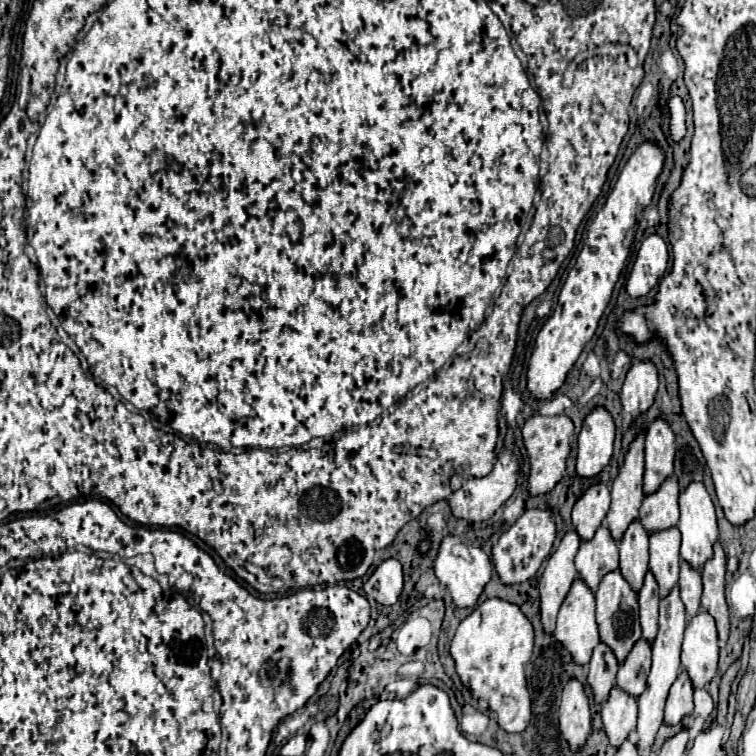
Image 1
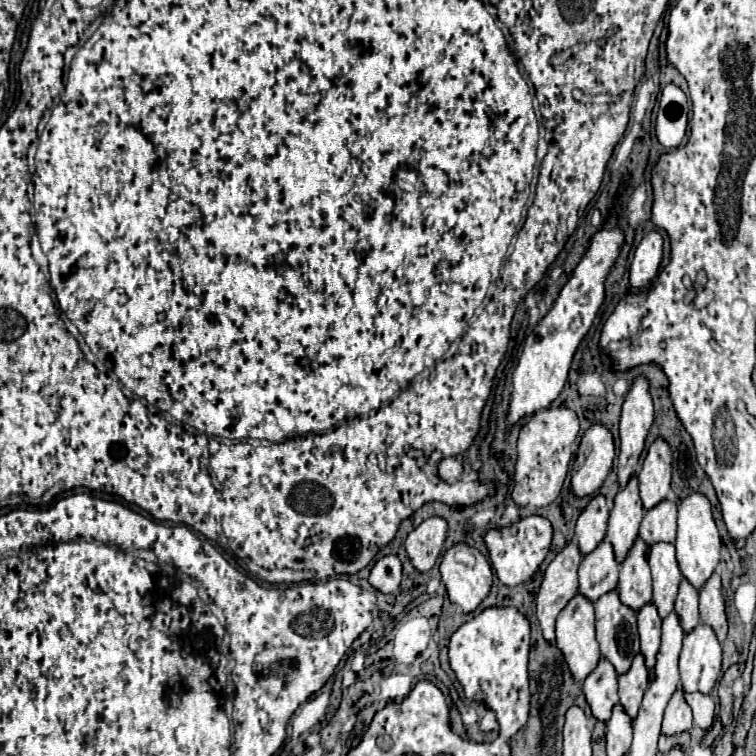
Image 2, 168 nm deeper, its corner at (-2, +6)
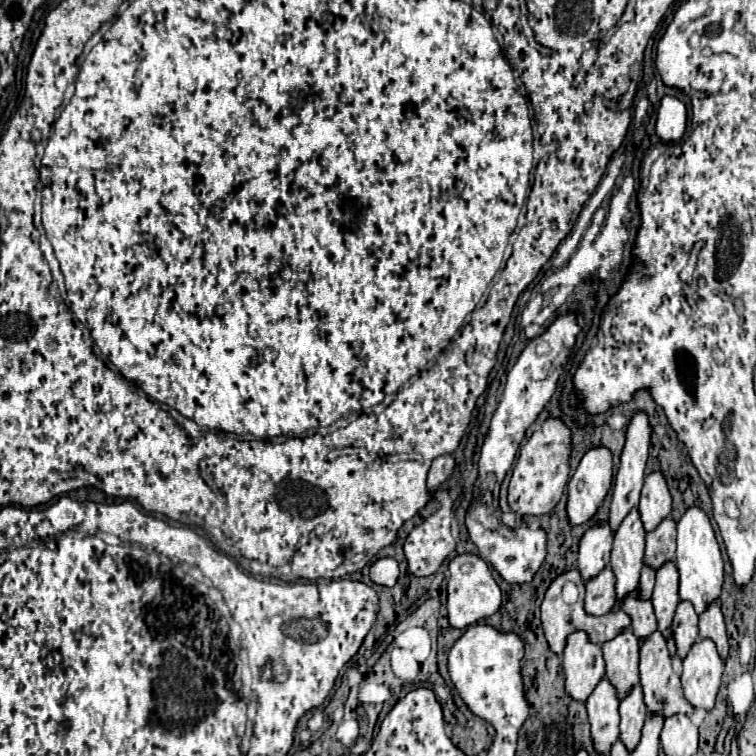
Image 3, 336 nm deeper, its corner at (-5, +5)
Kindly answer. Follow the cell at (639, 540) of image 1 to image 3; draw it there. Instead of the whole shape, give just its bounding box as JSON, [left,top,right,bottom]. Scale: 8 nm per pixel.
[619,589,657,639]

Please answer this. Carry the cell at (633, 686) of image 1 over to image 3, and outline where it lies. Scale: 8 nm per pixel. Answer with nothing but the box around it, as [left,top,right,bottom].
[619,685,647,751]

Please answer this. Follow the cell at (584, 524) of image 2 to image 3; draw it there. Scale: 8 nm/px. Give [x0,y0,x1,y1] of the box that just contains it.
[577,521,613,579]

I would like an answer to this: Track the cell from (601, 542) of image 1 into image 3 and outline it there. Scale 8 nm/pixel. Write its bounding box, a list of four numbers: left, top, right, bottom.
[585,567,615,615]

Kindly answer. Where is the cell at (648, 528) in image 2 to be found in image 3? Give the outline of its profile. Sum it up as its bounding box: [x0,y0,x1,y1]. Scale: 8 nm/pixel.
[645,517,675,567]

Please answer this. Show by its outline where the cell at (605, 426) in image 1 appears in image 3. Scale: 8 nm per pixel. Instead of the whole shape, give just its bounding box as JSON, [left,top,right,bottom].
[567,445,613,525]

